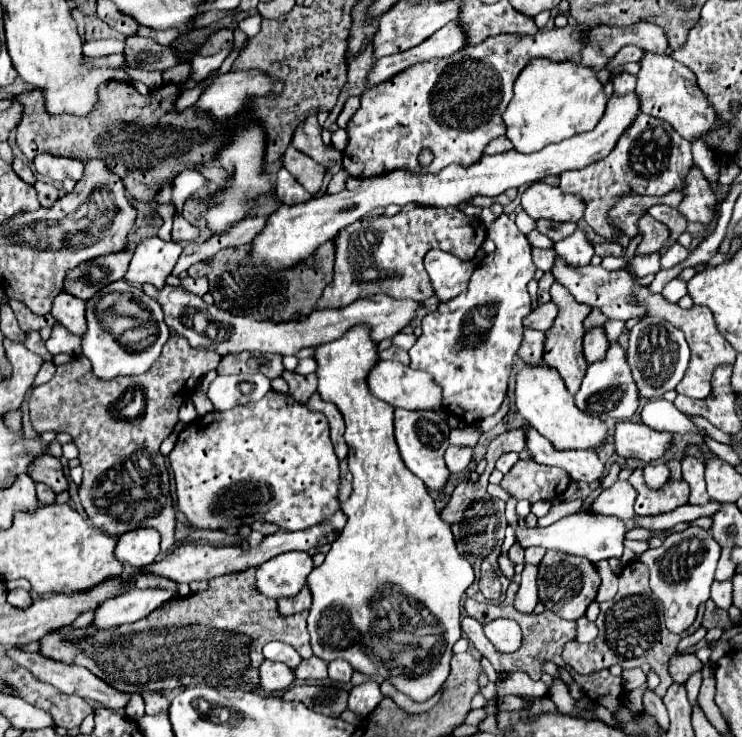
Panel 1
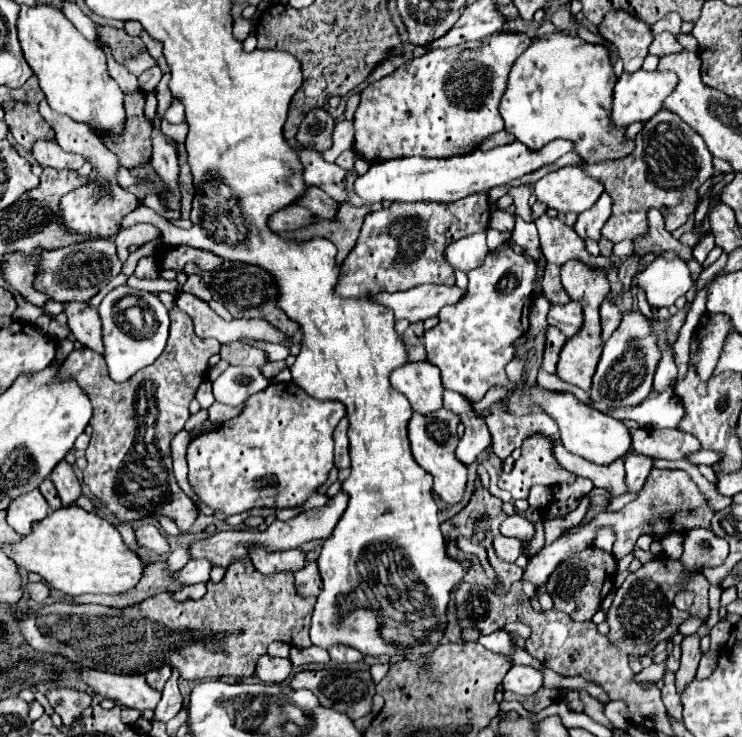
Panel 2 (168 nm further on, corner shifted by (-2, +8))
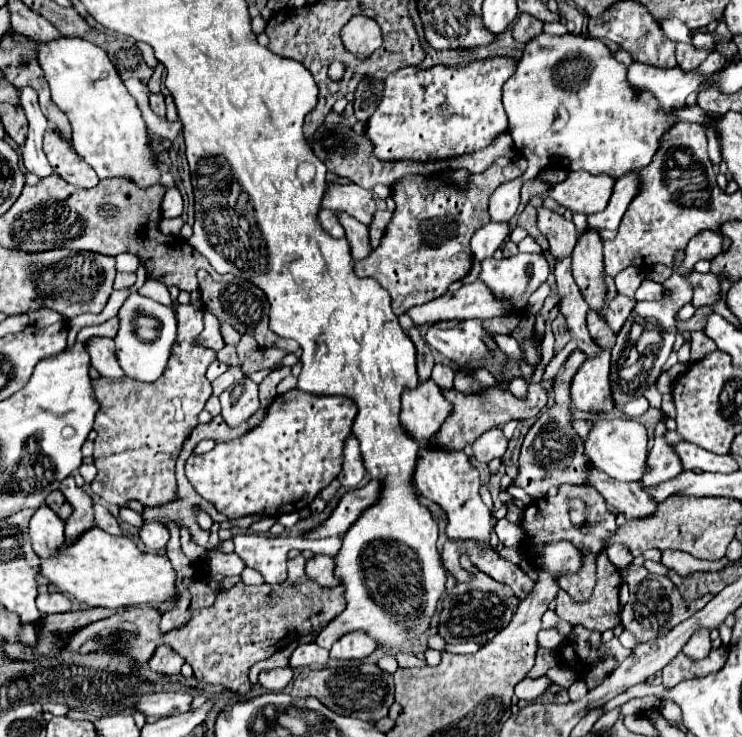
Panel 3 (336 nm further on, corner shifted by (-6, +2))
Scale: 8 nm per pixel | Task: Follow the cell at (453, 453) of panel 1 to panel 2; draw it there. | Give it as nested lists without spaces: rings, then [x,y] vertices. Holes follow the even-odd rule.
[[[472,417],[466,423],[466,431],[458,443],[456,453],[464,465],[470,465],[490,445],[492,445],[492,435],[490,435],[486,423],[480,417]]]

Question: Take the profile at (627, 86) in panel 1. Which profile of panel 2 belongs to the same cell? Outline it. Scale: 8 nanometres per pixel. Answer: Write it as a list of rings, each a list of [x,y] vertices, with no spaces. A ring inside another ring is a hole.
[[[622,9],[606,13],[598,25],[598,33],[618,47],[618,55],[624,61],[624,71],[638,71],[642,67],[654,39],[648,23]]]

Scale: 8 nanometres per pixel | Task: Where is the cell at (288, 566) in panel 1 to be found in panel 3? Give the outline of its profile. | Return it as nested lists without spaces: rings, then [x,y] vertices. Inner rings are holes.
[[[238,533],[234,539],[234,551],[238,557],[242,557],[242,561],[246,563],[246,567],[256,569],[266,583],[282,583],[286,579],[286,553],[296,549],[300,552],[311,551],[312,553],[322,553],[322,555],[330,555],[334,557],[340,549],[340,537],[330,537],[330,539],[306,539],[303,537],[270,537],[270,535],[244,535]]]

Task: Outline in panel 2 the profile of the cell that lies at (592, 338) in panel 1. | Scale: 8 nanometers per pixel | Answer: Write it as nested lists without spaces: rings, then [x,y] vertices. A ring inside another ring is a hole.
[[[606,299],[600,307],[600,315],[602,315],[602,339],[606,341],[618,329],[618,323],[622,321],[622,311],[616,303]]]

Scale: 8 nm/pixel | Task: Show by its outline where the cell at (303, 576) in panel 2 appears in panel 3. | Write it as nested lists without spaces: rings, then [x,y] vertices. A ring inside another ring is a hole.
[[[314,555],[306,565],[306,575],[324,589],[334,589],[338,585],[338,579],[334,577],[334,561],[328,555]]]

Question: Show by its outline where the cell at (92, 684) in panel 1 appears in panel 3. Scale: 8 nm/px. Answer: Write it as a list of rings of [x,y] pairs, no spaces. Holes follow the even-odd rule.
[[[150,693],[142,695],[138,703],[134,705],[136,711],[140,711],[144,717],[168,717],[174,713],[184,713],[190,709],[192,695],[190,693]]]

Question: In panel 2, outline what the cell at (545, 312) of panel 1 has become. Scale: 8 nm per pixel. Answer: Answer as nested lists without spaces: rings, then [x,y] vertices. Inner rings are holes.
[[[572,301],[566,307],[554,307],[552,305],[550,313],[548,313],[548,325],[560,329],[566,337],[576,335],[584,325],[582,305],[578,301]]]

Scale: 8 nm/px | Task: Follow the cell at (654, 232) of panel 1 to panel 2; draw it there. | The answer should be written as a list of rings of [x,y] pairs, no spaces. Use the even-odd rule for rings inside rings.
[[[634,254],[618,268],[618,277],[626,289],[631,286],[632,276],[638,271],[639,260],[640,256]]]

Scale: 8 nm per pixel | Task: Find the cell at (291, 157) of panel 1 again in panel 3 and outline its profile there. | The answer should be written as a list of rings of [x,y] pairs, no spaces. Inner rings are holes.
[[[328,183],[326,197],[322,199],[322,207],[332,211],[344,211],[364,225],[370,223],[376,211],[372,191],[362,189],[360,185],[354,185],[354,183],[346,183],[346,185]]]

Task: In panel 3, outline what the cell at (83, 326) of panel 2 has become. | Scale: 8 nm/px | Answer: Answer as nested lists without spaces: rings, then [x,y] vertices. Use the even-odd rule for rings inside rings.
[[[90,337],[86,341],[86,351],[90,353],[90,359],[92,359],[92,365],[94,369],[102,375],[102,377],[110,377],[110,379],[116,379],[116,377],[122,377],[122,369],[116,361],[116,355],[114,355],[114,341],[110,337]]]

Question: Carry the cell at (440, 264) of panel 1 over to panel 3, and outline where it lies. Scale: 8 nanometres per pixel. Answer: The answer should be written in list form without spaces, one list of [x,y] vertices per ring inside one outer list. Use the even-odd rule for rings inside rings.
[[[490,221],[490,225],[484,225],[482,229],[478,229],[478,233],[474,233],[474,237],[470,241],[472,259],[474,261],[484,261],[484,259],[492,257],[492,253],[504,243],[506,235],[508,235],[508,225],[506,223]]]

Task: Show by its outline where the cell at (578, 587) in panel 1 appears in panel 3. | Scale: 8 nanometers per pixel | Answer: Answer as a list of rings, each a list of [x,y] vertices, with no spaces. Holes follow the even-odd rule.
[[[602,551],[598,555],[598,561],[596,561],[596,585],[592,589],[592,597],[588,601],[574,601],[564,589],[558,591],[556,595],[556,615],[564,621],[568,621],[570,625],[582,625],[586,629],[592,629],[592,631],[606,631],[606,629],[614,629],[620,619],[616,615],[618,611],[618,589],[620,589],[620,583],[622,583],[622,577],[620,577],[620,571],[612,565],[612,561],[608,559],[606,551]]]

